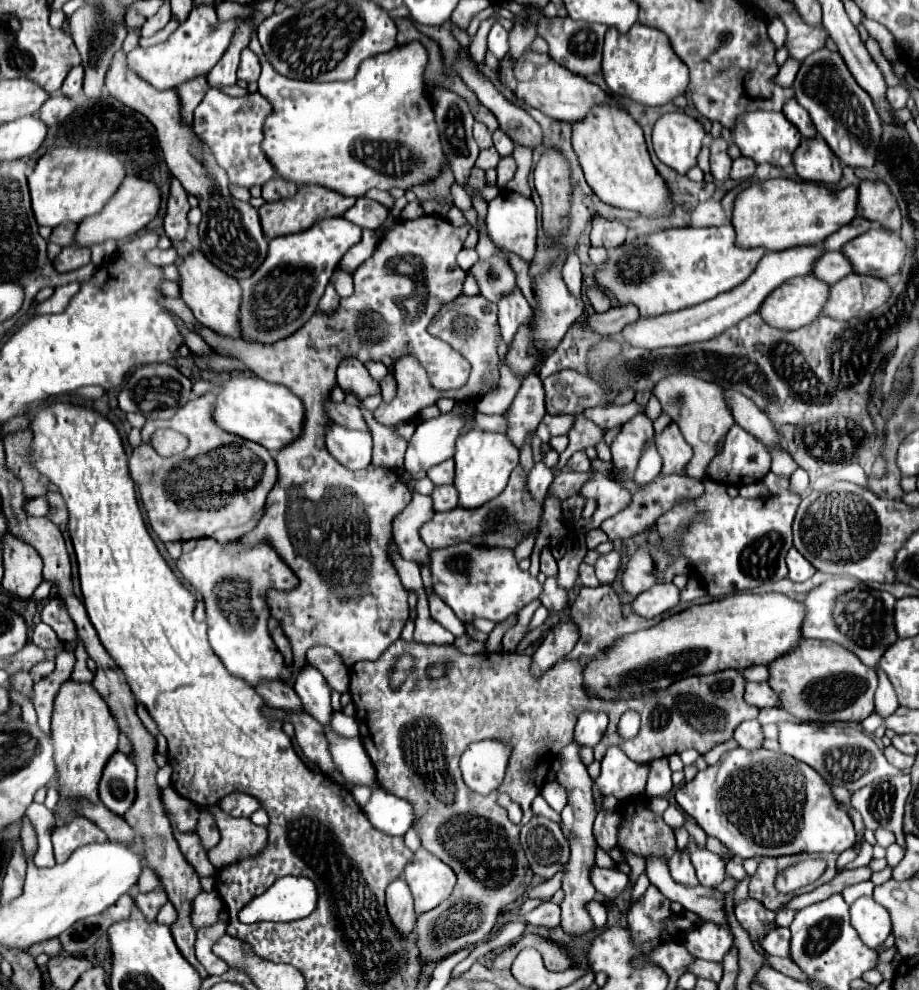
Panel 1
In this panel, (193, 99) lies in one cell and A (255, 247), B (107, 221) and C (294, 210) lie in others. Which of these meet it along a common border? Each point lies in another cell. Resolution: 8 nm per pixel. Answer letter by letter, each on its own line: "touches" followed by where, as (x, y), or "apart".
A: touches (181, 107)
B: apart
C: apart

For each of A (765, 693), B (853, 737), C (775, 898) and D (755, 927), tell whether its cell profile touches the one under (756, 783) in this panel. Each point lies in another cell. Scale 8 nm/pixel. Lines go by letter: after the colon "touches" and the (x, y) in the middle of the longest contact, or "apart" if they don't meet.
A: apart
B: touches (808, 765)
C: touches (788, 854)
D: apart

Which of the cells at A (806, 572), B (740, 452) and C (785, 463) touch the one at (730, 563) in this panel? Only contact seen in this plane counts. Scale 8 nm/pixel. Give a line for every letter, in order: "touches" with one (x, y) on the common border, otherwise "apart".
A: touches (785, 561)
B: touches (716, 481)
C: touches (779, 475)

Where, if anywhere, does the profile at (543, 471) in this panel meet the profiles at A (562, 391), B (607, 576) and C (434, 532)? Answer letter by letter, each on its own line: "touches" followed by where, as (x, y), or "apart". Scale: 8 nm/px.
A: apart
B: apart
C: touches (531, 493)

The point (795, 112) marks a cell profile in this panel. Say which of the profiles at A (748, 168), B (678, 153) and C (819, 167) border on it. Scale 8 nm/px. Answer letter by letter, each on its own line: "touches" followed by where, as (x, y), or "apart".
A: apart
B: apart
C: touches (809, 138)

